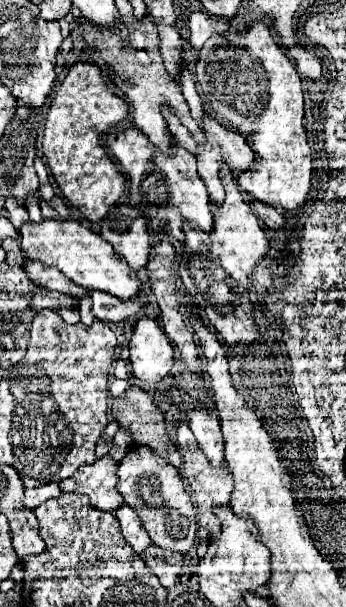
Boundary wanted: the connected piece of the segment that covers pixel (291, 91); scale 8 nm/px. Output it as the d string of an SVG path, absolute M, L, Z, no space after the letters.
M258 23L252 25L246 33L228 31L222 35L212 35L204 43L200 57L196 61L196 81L200 83L202 95L208 97L208 105L214 117L222 125L230 125L230 129L244 135L244 139L256 155L250 171L243 172L237 178L240 189L276 209L292 211L302 207L312 189L312 149L308 145L308 135L304 129L302 81L292 61L274 43L270 29Z

